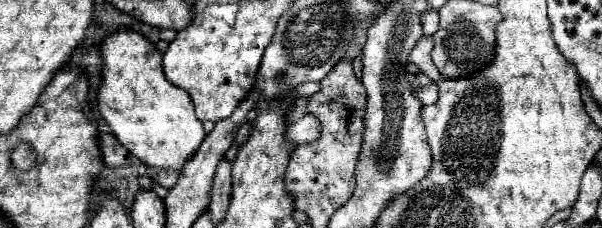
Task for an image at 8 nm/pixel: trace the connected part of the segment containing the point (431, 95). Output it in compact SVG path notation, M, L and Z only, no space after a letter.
M435 83L429 87L413 88L413 93L420 99L423 106L433 105L438 100L438 86Z

